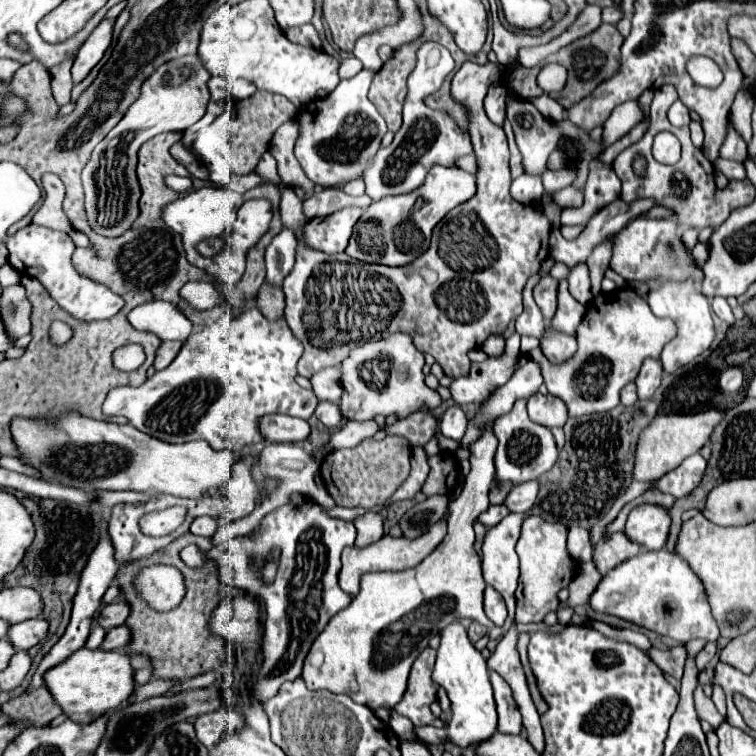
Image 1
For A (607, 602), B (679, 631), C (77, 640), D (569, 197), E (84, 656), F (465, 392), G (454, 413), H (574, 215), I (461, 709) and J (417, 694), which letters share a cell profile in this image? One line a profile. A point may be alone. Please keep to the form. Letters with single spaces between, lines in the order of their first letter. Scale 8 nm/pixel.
A B
C
D
E
F
G
H
I
J

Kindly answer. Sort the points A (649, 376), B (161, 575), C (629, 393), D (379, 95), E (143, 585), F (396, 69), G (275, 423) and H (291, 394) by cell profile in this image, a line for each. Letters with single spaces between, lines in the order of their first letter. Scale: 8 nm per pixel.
A
B E
C
D F
G
H

